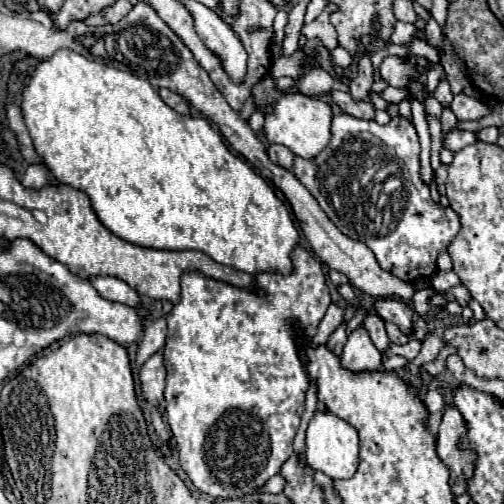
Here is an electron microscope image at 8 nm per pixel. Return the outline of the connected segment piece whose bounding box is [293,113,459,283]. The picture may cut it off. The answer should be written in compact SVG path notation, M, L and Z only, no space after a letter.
M341 113L333 117L329 145L313 159L295 157L293 165L295 177L309 189L309 193L317 199L319 207L337 225L337 229L343 235L365 243L377 257L377 263L383 271L389 271L407 283L419 277L431 277L437 271L437 253L445 251L449 241L459 231L457 213L453 213L449 207L433 203L429 187L419 179L419 149L421 147L415 127L403 117L391 119L387 125L377 125L375 121L363 121Z

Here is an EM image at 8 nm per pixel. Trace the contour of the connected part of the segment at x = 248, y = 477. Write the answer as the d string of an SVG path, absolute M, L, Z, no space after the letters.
M297 245L291 253L291 261L293 261L293 271L289 275L275 273L275 271L255 273L255 287L253 289L245 289L245 287L239 289L235 285L211 279L211 277L207 277L199 271L187 271L187 273L181 275L181 301L173 307L171 313L165 315L167 327L169 327L165 347L163 347L163 363L165 363L165 369L167 369L165 419L167 419L167 423L173 431L173 437L177 441L179 463L181 463L183 471L187 473L187 477L193 481L193 485L201 493L207 493L215 499L237 499L237 497L253 493L267 479L277 475L281 465L293 455L293 437L297 433L301 413L305 409L305 391L309 387L309 375L307 375L307 367L305 367L305 361L303 361L303 355L301 355L301 345L297 343L297 339L299 337L309 339L311 333L317 333L317 327L319 327L327 307L331 305L331 297L329 297L329 287L327 287L323 267L311 255L311 251Z

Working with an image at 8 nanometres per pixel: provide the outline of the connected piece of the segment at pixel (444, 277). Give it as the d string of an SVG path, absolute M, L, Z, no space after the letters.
M437 271L433 277L431 277L431 287L435 287L437 291L443 291L443 289L451 289L455 285L459 285L459 277L453 273L453 271Z

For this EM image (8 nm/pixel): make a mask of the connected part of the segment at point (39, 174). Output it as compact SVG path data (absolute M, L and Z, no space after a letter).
M29 165L21 183L27 187L27 189L43 189L47 185L47 167L45 165Z

